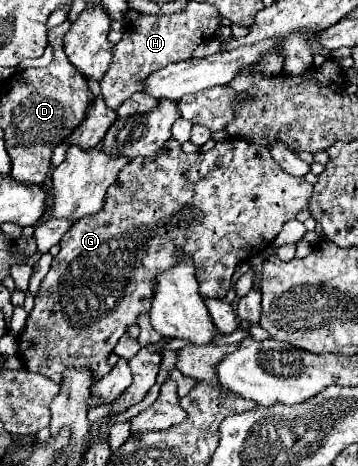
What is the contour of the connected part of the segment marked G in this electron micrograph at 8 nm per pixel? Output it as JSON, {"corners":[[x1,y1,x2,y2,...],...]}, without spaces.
{"corners":[[227,137,225,141,217,143,213,149,209,151,195,151,195,153,185,153,181,149,181,145,175,139,169,139,157,153,155,161,149,161,145,157,135,157,131,159,121,173,117,175,117,181,107,189,107,199,105,205,99,213,85,217,83,221,77,221,61,239,61,251,57,257,53,257,51,269,45,275,45,279,41,281,41,287,35,295,35,307,29,311,27,321,23,331,17,337,17,355,23,361,23,367,35,373,45,373,49,379,53,379,55,383,63,381,63,371,65,369,89,369,93,373,93,383,97,383,101,377,105,377,105,373,111,369,107,365,107,357,109,353,115,349,117,339,121,339,123,333,129,331,129,327,137,325,137,317,141,317,141,313,149,313,149,303,153,301,153,289,155,289,155,281,161,273,165,273,167,269,171,269,173,265,177,265,177,261,181,257,191,257,193,265,197,267,197,281,199,281,199,293,201,297,219,297,223,299,231,287,231,277,235,273,235,267,243,261,243,259,253,259,259,249,265,251,277,237,277,233,283,229,283,225,289,219,295,219,297,213,301,211,309,211,309,197,313,195,313,185,307,183,303,177,295,177,285,173,275,159,271,157,269,149,263,145,253,145,245,139,235,139,235,137]]}

